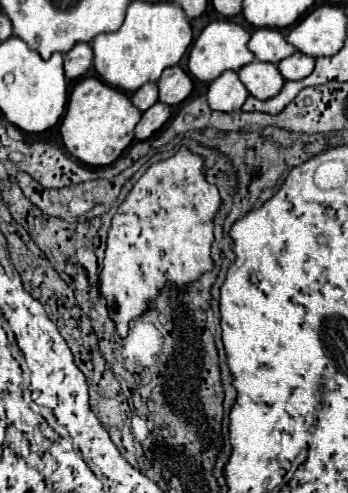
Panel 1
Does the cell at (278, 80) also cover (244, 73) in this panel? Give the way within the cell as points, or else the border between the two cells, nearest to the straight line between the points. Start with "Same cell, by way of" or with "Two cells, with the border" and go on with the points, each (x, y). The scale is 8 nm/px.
Same cell, by way of (260, 72)

